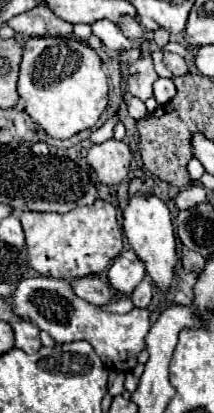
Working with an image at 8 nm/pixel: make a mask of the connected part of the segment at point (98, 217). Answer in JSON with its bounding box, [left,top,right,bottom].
[19,199,123,279]

